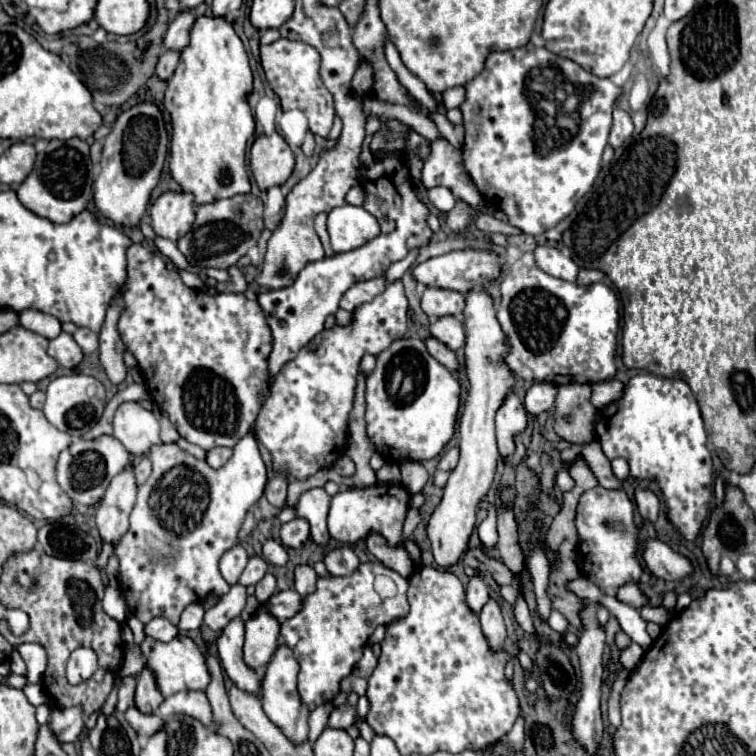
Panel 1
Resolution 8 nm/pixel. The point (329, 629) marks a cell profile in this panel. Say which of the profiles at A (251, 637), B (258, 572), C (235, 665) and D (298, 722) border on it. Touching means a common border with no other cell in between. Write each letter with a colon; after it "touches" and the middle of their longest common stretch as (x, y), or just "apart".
A: touches (279, 632)
B: apart
C: apart
D: touches (297, 675)

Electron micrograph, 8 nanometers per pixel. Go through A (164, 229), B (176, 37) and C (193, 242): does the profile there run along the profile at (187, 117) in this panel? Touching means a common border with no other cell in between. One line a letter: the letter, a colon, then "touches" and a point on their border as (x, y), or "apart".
A: touches (190, 194)
B: touches (190, 35)
C: touches (223, 198)

